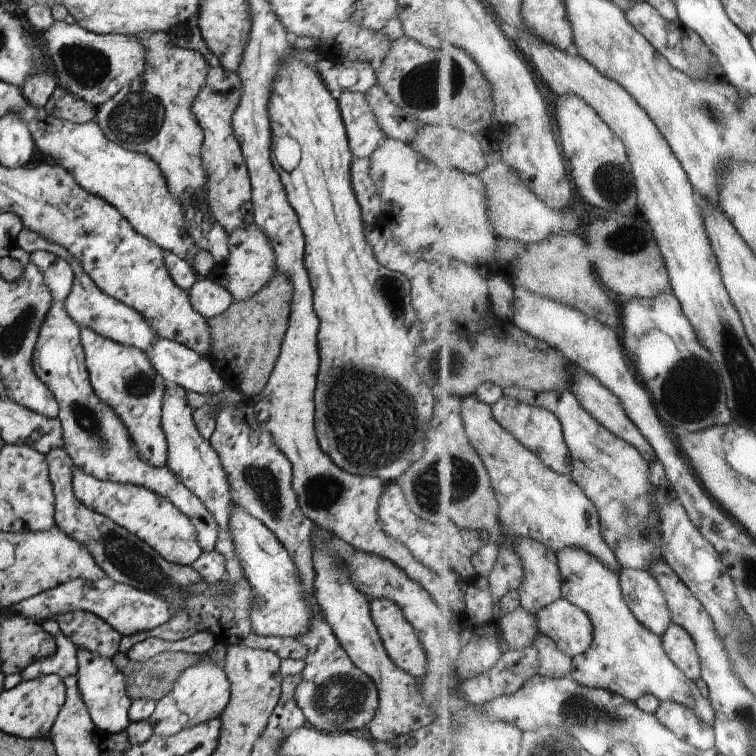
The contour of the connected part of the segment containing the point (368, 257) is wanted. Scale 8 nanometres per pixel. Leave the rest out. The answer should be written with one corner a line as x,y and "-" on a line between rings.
317,46
301,49
299,52
292,52
279,64
277,73
275,74
269,99
267,100
267,113
269,114
270,130
272,136
290,136
294,138
301,148
301,158
293,170
284,170
282,166
273,157
274,168
278,171
280,180
284,185
288,202
295,210
305,238
304,264
310,279
313,290
313,309
319,320
318,329
318,350
320,355
320,366
317,376
317,385
315,388
315,419
316,436
322,449
331,459
332,462
341,468
344,472
351,475
370,475
381,478
384,483
392,483
414,462
418,460
418,456
422,456
424,452
424,440
426,440
426,422
422,418
422,414
418,412
418,402
414,400
414,394
426,394
426,404
428,404
428,418
432,414
432,404
434,404
434,396
430,392
430,388
426,388
422,377
418,374
415,367
416,344
420,342
421,322
413,309
411,303
411,282
410,279
401,272
391,271
376,262
373,255
372,247
368,244
363,233
364,220
361,218
361,208
356,200
354,191
350,186
350,167
354,160
351,155
345,124
343,123
337,100
332,97
329,88
324,84
321,74
317,69
317,62
324,59
324,54
320,52

